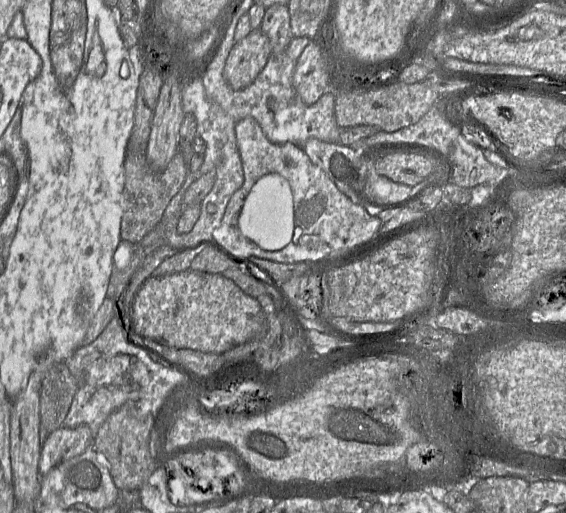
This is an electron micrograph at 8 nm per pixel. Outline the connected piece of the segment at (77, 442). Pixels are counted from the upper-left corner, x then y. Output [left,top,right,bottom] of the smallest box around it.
[39,425,93,475]

